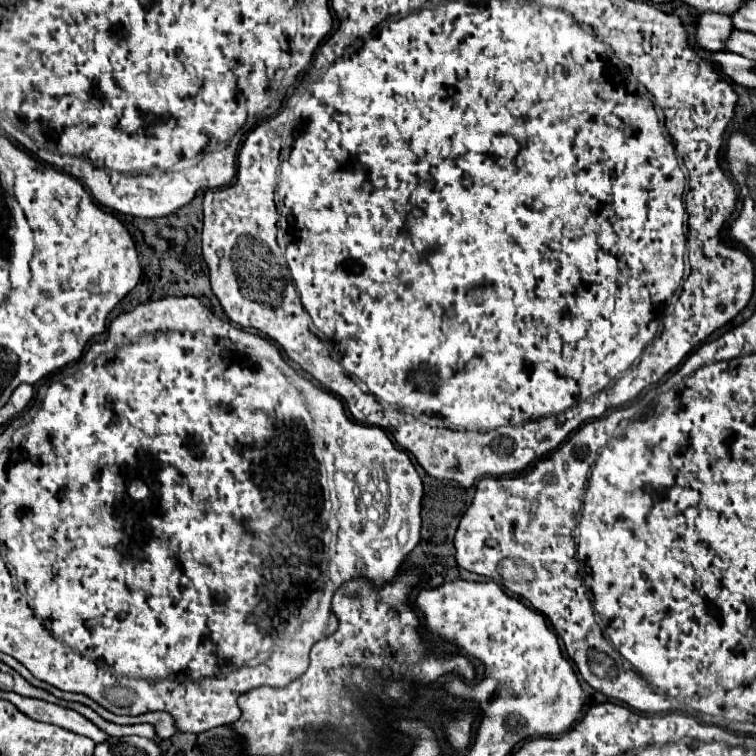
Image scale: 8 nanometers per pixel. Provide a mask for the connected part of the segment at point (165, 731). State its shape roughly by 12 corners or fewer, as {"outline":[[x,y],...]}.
{"outline":[[106,709],[112,723],[150,723],[160,739],[178,733],[168,713],[118,717]]}

